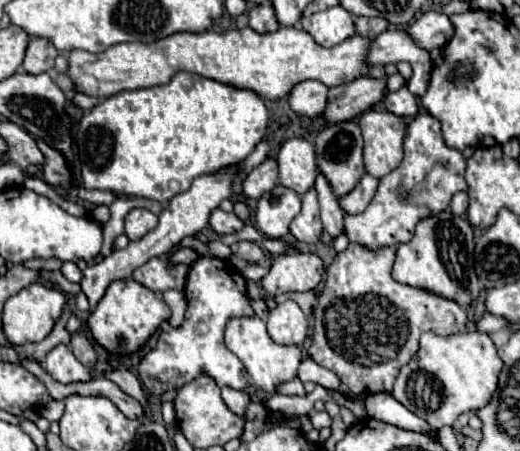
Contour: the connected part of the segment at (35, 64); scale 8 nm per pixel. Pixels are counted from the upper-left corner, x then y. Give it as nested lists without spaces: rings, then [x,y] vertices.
[[[32,37],[32,41],[28,43],[28,49],[26,49],[26,57],[24,57],[22,69],[26,73],[32,73],[32,75],[46,73],[48,69],[54,67],[56,55],[58,55],[58,51],[48,39]]]

